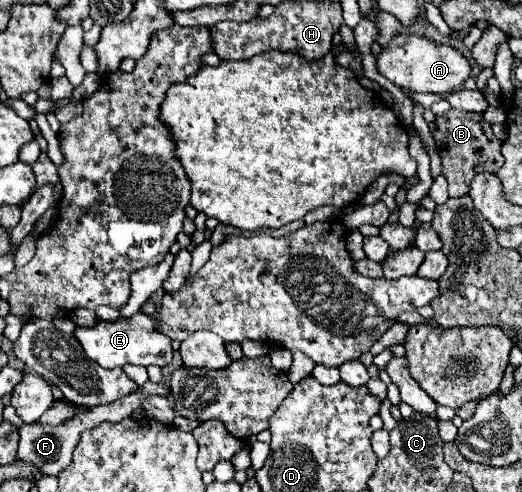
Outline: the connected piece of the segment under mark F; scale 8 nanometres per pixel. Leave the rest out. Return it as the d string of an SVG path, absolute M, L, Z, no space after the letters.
M146 382L142 386L142 392L138 392L138 396L126 396L126 400L116 400L114 404L106 404L106 406L96 406L96 408L86 408L86 406L78 406L74 408L74 416L64 420L62 424L58 426L52 426L52 424L20 424L20 446L18 446L18 460L20 462L28 462L32 464L34 468L38 468L40 472L48 474L48 476L58 476L64 468L70 466L72 462L72 452L80 440L80 434L84 430L90 430L90 428L96 428L100 426L102 422L120 422L124 418L128 418L136 408L140 408L142 404L142 396L152 396L152 394L158 394L158 396L168 396L170 390L164 388L162 384L152 384L152 382Z

